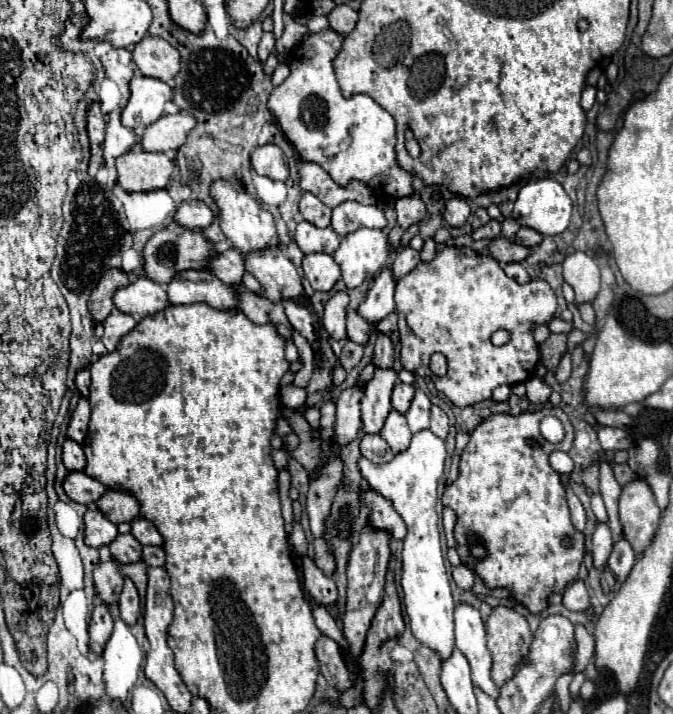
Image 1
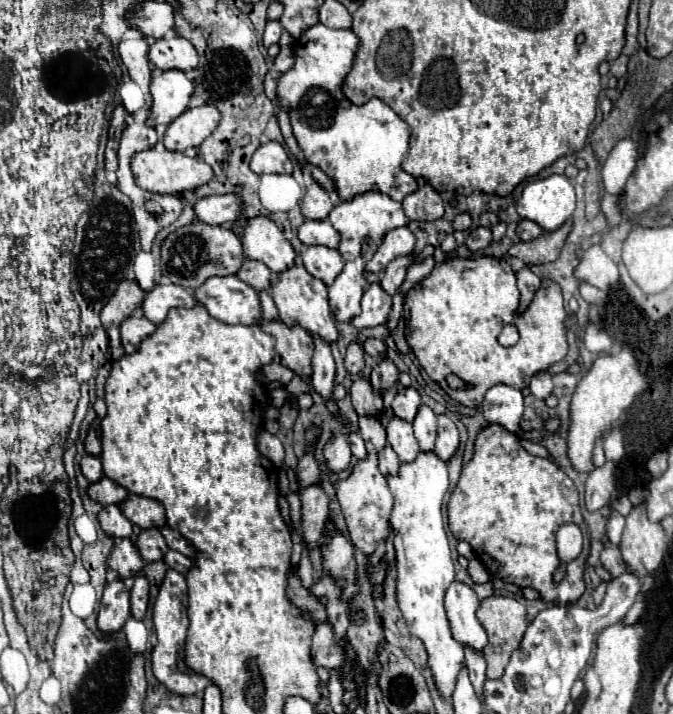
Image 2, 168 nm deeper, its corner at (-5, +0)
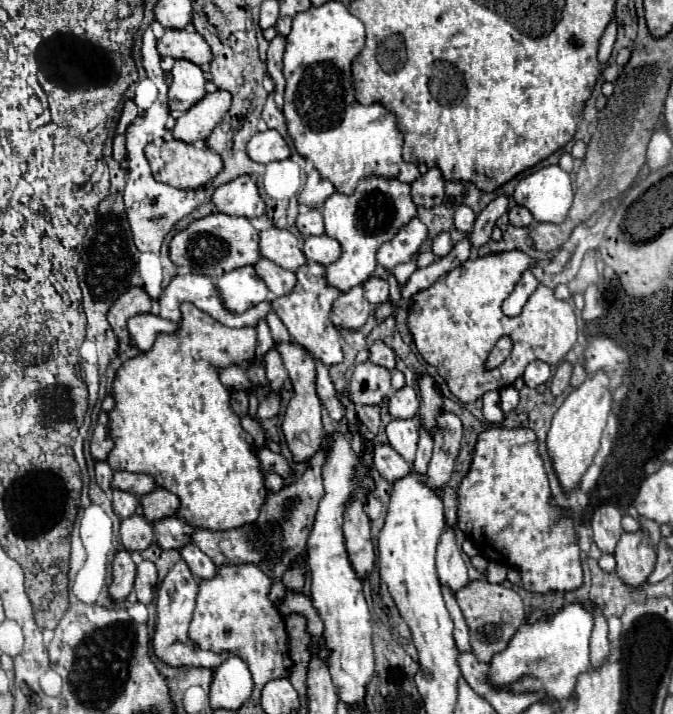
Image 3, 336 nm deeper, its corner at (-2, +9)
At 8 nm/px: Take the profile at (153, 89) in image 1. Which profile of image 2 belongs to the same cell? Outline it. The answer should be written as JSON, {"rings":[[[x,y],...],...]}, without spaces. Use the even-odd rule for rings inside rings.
{"rings":[[[178,69],[170,71],[154,71],[150,81],[150,93],[152,93],[152,107],[148,113],[148,127],[154,127],[158,123],[170,123],[180,113],[188,109],[188,101],[192,97],[194,83]]]}

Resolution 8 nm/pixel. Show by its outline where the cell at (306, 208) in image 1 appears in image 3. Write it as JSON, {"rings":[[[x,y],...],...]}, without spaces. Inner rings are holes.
{"rings":[[[311,170],[307,174],[307,182],[299,194],[299,204],[305,204],[309,208],[321,208],[323,202],[335,192],[335,186],[329,180],[323,180],[317,170]]]}

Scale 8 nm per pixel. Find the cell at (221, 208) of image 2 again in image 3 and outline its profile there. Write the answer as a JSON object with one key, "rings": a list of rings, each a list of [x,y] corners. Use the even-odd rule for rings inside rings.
{"rings":[[[241,176],[223,186],[219,186],[213,194],[213,204],[219,212],[229,216],[245,216],[255,218],[263,216],[267,206],[259,196],[259,188],[253,178]]]}

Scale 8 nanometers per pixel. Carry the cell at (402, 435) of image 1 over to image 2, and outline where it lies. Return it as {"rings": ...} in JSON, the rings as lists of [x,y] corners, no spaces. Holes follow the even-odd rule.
{"rings":[[[392,417],[388,427],[388,443],[392,445],[392,449],[396,451],[396,455],[406,463],[406,461],[414,461],[420,447],[416,443],[414,431],[412,431],[412,423],[404,421],[404,419],[396,419]]]}

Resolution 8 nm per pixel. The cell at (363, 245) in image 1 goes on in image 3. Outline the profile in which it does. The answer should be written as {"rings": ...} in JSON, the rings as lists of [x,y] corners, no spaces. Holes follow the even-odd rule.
{"rings":[[[413,218],[407,226],[399,230],[399,234],[391,242],[385,242],[379,248],[377,262],[391,272],[397,264],[405,264],[413,256],[417,256],[427,236],[429,236],[427,226],[419,218]]]}

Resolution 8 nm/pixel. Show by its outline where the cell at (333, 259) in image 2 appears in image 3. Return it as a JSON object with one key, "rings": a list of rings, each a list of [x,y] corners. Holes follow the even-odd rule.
{"rings":[[[321,234],[321,236],[309,236],[303,242],[303,254],[307,256],[307,260],[319,262],[323,266],[333,264],[335,260],[339,260],[341,256],[341,246],[335,238]]]}

